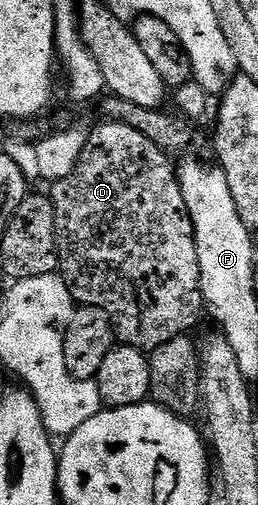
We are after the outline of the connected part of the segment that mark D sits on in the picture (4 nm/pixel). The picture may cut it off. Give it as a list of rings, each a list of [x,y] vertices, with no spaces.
[[[106,120],[105,122],[99,122],[98,125],[93,125],[90,128],[90,137],[88,142],[84,146],[84,154],[80,154],[80,162],[76,162],[76,167],[72,169],[72,174],[68,174],[68,178],[63,180],[53,181],[52,190],[49,189],[48,195],[51,202],[54,204],[54,213],[56,214],[56,246],[58,247],[58,272],[61,275],[62,281],[68,286],[68,290],[73,294],[75,301],[79,305],[87,308],[95,308],[100,310],[106,315],[106,320],[110,324],[110,329],[113,330],[117,343],[126,344],[130,348],[141,348],[143,350],[153,350],[164,346],[164,342],[172,342],[172,338],[177,336],[187,335],[191,330],[190,327],[198,320],[198,311],[203,311],[204,301],[202,299],[202,287],[200,286],[200,262],[198,261],[198,255],[196,254],[196,242],[194,241],[194,227],[190,225],[190,216],[186,213],[186,203],[184,202],[184,194],[178,186],[178,178],[175,167],[171,164],[171,160],[167,153],[159,149],[156,145],[145,137],[144,134],[140,134],[140,130],[133,129],[130,126],[121,124],[119,121]]]

